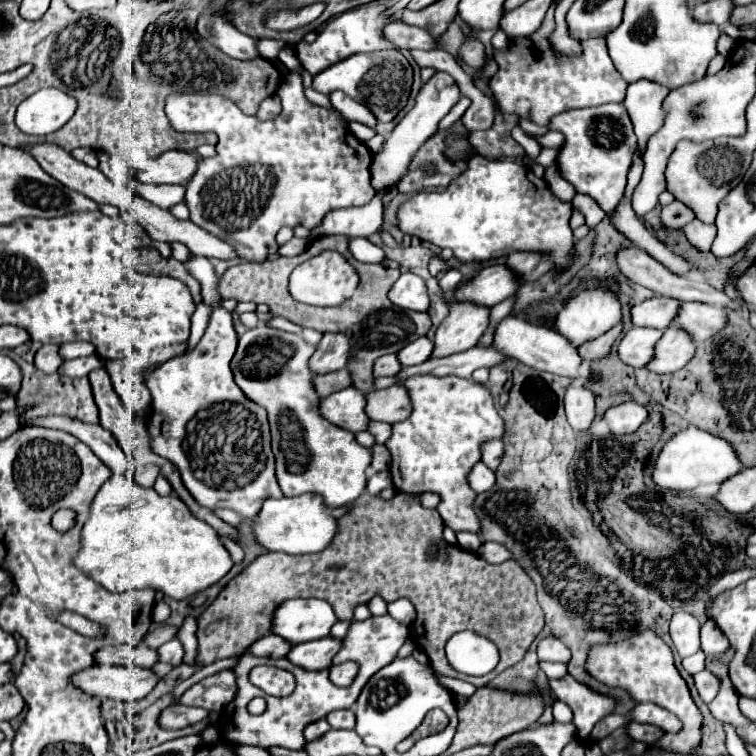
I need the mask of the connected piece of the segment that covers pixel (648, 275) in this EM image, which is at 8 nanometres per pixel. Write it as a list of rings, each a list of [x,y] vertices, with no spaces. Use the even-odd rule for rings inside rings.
[[[633,247],[633,249],[625,249],[617,253],[617,263],[619,269],[623,271],[623,275],[627,279],[631,279],[637,285],[643,285],[647,289],[651,289],[655,295],[661,297],[671,297],[671,299],[679,299],[679,301],[703,301],[703,303],[711,303],[711,305],[719,305],[719,307],[731,307],[731,309],[739,309],[741,303],[739,299],[731,301],[725,293],[713,289],[707,281],[703,281],[701,277],[693,277],[693,275],[675,275],[669,269],[665,269],[661,263],[657,263],[651,255],[647,255],[643,249]]]

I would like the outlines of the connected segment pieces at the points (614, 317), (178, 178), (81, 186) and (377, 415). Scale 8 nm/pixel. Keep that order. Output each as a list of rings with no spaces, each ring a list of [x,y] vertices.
[[[603,287],[597,289],[585,289],[581,293],[577,293],[575,297],[571,297],[565,307],[557,313],[555,319],[555,331],[559,335],[563,335],[573,347],[579,347],[591,339],[597,339],[599,335],[607,333],[611,327],[615,327],[615,323],[621,321],[621,307],[619,301],[615,299],[615,295]]]
[[[165,151],[155,157],[151,165],[139,173],[137,177],[143,183],[179,183],[185,185],[197,169],[197,153],[195,151]]]
[[[39,143],[27,147],[27,151],[39,161],[39,165],[65,187],[71,187],[97,203],[111,203],[123,207],[123,193],[117,189],[99,169],[91,169],[79,163],[71,153],[51,143]]]
[[[393,385],[393,387],[383,389],[383,395],[379,391],[367,393],[365,411],[367,411],[367,417],[373,421],[397,423],[409,417],[411,403],[409,403],[405,387]]]

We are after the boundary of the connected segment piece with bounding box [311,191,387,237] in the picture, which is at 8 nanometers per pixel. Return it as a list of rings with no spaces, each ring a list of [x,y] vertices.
[[[375,191],[373,199],[361,207],[345,207],[329,211],[317,227],[311,229],[313,237],[321,235],[351,235],[351,237],[369,237],[377,233],[383,225],[383,195],[387,191]]]

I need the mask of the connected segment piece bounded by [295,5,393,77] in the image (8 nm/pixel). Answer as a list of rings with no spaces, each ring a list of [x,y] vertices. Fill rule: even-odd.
[[[361,5],[357,9],[345,11],[339,17],[333,17],[327,21],[327,25],[319,31],[319,37],[315,39],[315,43],[307,43],[307,41],[299,41],[295,45],[295,53],[297,59],[301,61],[303,69],[309,71],[311,77],[315,77],[317,73],[325,71],[327,67],[335,65],[337,61],[353,55],[353,53],[367,53],[367,51],[379,51],[379,49],[389,49],[393,47],[389,41],[383,39],[381,29],[391,23],[391,17],[381,17],[381,11],[385,7],[379,5]]]

